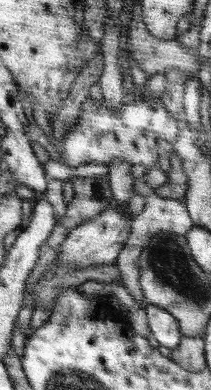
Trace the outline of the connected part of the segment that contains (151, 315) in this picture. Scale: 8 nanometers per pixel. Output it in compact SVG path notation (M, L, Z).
M148 304L144 310L153 337L164 347L171 350L176 348L183 337L180 333L178 319L162 307L153 304Z

